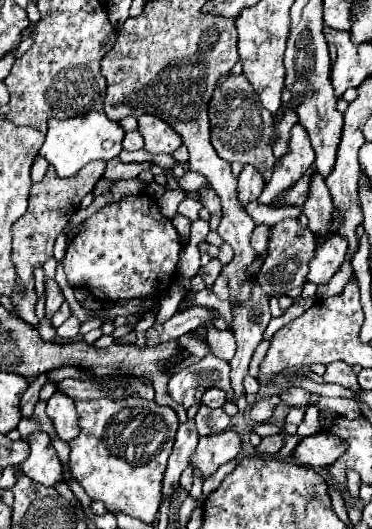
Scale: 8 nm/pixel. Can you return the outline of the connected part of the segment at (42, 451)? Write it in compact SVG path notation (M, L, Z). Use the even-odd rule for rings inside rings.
M34 431L26 437L30 445L28 459L20 465L22 471L36 483L52 487L56 481L62 481L62 465L50 443L48 433Z

